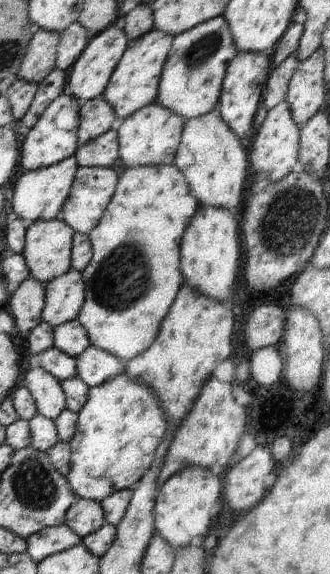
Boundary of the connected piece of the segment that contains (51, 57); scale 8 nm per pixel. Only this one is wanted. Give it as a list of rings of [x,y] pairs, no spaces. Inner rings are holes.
[[[40,29],[33,36],[28,55],[23,62],[19,79],[40,84],[57,69],[58,47],[61,45],[59,33]]]

